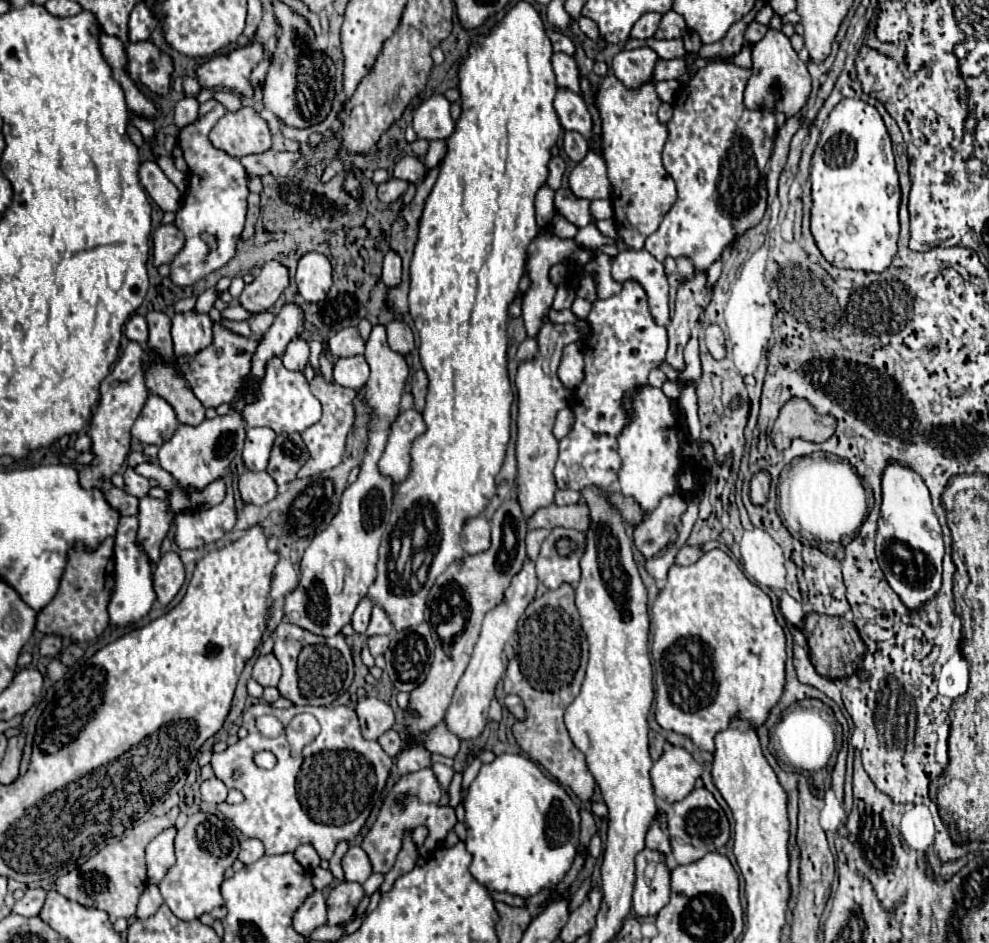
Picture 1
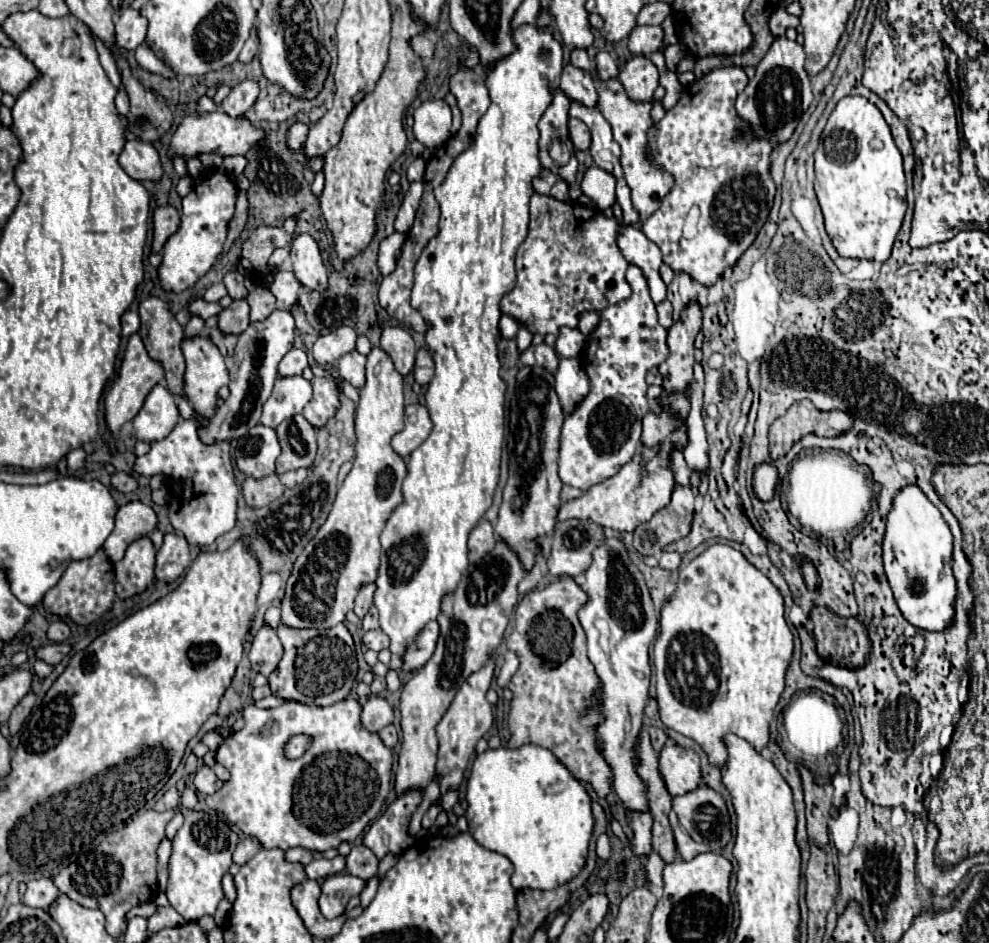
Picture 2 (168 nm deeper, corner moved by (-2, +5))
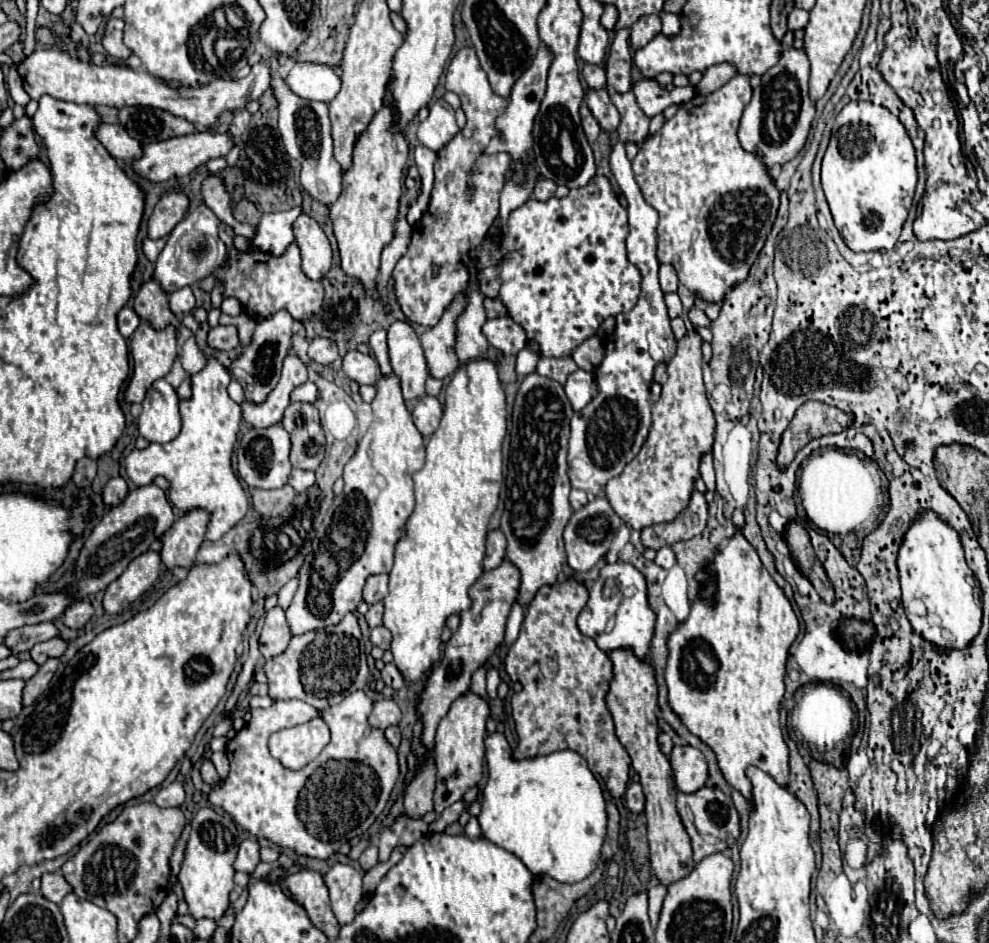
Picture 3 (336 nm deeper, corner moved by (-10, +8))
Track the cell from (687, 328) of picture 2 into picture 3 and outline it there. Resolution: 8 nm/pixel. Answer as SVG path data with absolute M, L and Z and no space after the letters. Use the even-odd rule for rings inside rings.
M696 332L686 334L678 342L678 350L674 358L668 362L668 380L662 386L660 400L652 406L652 426L648 432L648 438L638 452L638 456L626 464L624 472L618 478L612 478L606 486L606 496L610 500L610 506L616 510L616 514L634 530L642 530L646 526L672 522L690 502L690 496L694 492L694 482L700 478L700 460L704 454L712 450L714 444L714 432L716 432L716 420L714 412L708 404L704 382L702 382L702 338Z

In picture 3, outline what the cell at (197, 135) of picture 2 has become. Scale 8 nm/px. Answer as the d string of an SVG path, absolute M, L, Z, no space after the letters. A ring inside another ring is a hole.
M212 130L206 132L194 132L188 136L180 136L180 138L170 138L164 142L154 142L154 144L146 144L142 146L142 156L132 160L130 166L132 170L142 176L148 178L150 182L166 182L170 178L180 178L190 174L194 168L198 168L200 164L208 162L210 158L218 158L218 156L226 156L230 152L230 148L234 146L232 136L228 132L224 134L216 134Z

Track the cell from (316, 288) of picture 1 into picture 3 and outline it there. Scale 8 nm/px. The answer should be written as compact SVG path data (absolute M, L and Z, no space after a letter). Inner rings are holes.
M300 214L294 222L294 236L300 246L302 272L312 280L322 280L332 264L332 248L324 230L314 218Z

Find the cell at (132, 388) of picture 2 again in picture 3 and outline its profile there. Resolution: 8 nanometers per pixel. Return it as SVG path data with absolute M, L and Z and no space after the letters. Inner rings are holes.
M142 322L136 328L136 334L132 334L132 338L130 338L130 348L132 348L132 360L134 360L134 374L132 374L132 380L126 390L126 400L128 402L142 402L144 394L152 386L152 382L158 378L164 378L170 372L170 368L178 356L176 328L166 326L164 330L156 330L156 328L152 328L150 322Z

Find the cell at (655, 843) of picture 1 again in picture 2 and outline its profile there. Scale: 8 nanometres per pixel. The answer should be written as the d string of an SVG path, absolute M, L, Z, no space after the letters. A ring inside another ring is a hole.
M652 849L652 853L648 855L648 861L646 861L646 877L648 877L650 887L662 887L664 885L664 879L662 879L664 865L666 865L666 861Z

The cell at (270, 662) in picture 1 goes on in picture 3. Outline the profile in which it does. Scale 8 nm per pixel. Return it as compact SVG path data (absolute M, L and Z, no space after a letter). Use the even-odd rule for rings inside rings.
M274 606L272 610L266 612L264 628L260 634L260 652L264 658L278 656L286 650L292 634L284 616L284 610L280 606Z

